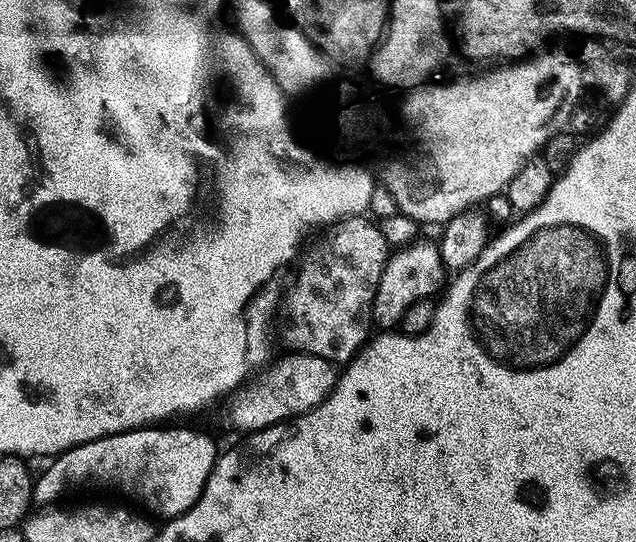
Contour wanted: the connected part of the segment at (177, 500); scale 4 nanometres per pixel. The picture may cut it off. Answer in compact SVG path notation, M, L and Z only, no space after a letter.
M141 427L126 433L112 433L109 437L99 437L55 454L45 464L49 465L44 474L35 478L35 500L52 503L67 485L88 485L97 481L137 497L145 505L143 508L157 518L180 517L202 495L218 448L206 434L196 429L164 428L168 427Z

